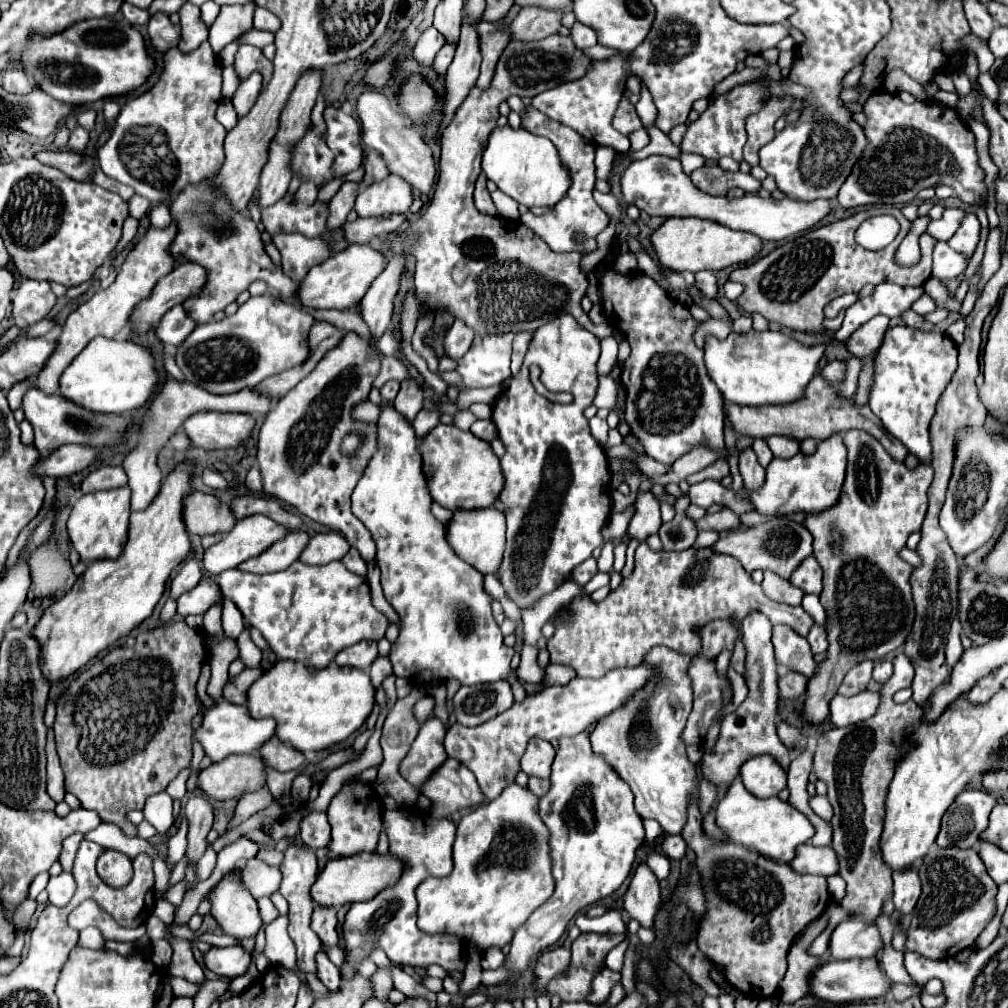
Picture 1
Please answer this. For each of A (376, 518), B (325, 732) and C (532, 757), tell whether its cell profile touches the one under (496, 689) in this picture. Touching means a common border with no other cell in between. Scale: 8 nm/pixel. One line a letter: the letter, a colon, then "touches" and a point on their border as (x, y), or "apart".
A: touches (484, 683)
B: apart
C: apart

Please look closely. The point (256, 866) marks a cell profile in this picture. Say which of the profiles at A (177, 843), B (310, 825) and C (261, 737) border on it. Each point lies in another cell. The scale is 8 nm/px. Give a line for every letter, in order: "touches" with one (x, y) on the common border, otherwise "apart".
A: apart
B: apart
C: apart

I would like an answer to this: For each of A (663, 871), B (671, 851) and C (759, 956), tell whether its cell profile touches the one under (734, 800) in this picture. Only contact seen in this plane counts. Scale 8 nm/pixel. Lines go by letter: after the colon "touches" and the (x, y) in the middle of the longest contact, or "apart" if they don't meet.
A: apart
B: apart
C: touches (758, 852)

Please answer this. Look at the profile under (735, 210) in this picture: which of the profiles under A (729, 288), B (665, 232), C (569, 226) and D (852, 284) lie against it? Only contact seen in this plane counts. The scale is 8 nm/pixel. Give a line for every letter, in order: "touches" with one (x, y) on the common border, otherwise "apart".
A: apart
B: touches (719, 223)
C: apart
D: touches (802, 232)

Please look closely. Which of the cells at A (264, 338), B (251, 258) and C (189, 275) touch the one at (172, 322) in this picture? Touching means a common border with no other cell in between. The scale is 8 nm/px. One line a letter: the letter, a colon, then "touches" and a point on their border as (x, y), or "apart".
A: touches (185, 339)
B: touches (188, 315)
C: touches (164, 313)

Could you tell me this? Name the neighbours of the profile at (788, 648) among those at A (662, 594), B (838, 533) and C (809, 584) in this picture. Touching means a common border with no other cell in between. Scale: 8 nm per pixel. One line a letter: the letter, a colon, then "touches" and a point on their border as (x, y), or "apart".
A: touches (791, 629)
B: touches (814, 671)
C: apart

